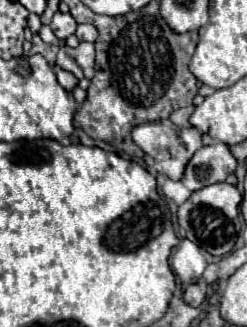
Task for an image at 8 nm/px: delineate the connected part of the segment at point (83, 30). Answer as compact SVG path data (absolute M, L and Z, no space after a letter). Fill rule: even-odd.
M79 24L75 35L79 42L95 42L97 40L97 30L91 24Z

